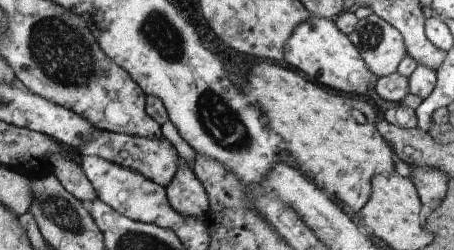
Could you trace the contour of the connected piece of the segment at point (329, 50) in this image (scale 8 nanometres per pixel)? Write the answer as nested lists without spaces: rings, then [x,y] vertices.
[[[312,16],[310,20],[298,24],[292,36],[286,40],[284,61],[300,72],[304,72],[313,82],[343,94],[362,96],[374,89],[376,78],[362,60],[356,46],[350,42],[348,35],[342,34],[336,27],[334,19]]]

